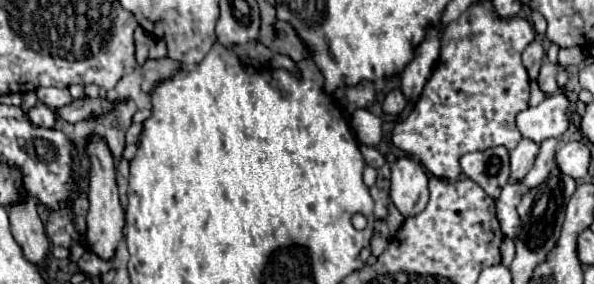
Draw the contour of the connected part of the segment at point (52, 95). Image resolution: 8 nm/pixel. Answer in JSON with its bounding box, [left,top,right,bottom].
[36,88,72,108]

